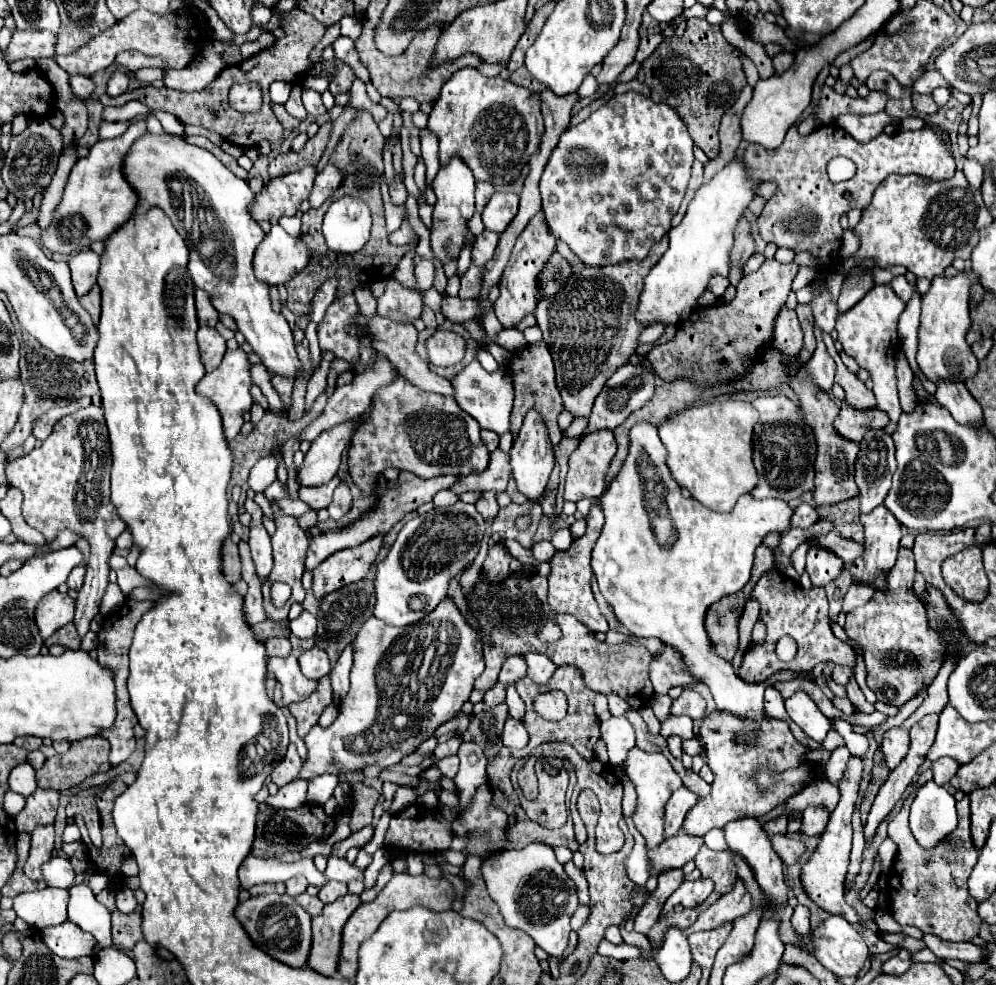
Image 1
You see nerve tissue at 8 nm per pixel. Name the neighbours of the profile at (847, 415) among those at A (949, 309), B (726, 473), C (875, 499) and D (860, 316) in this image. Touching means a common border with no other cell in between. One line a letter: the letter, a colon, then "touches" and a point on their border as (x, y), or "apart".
A: apart
B: apart
C: touches (868, 428)
D: touches (884, 411)

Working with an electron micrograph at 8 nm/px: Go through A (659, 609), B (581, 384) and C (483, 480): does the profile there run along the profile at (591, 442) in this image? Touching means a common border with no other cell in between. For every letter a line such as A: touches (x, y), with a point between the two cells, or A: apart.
A: touches (592, 497)
B: apart
C: apart

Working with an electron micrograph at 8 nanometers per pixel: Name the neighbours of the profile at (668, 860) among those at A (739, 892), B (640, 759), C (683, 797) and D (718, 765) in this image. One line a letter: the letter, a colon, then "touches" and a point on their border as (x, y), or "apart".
A: apart
B: touches (657, 846)
C: touches (674, 834)
D: touches (691, 833)

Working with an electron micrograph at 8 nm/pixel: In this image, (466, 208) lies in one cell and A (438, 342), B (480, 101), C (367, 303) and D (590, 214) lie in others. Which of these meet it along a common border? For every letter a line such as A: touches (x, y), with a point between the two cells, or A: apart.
A: apart
B: touches (465, 162)
C: apart
D: apart

